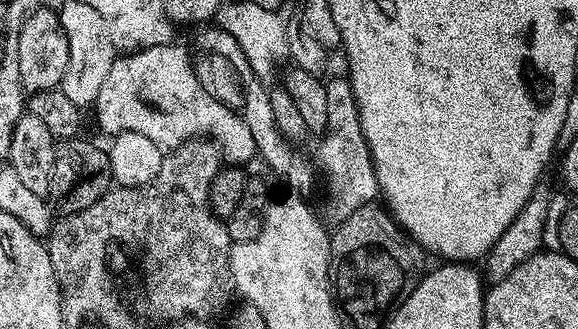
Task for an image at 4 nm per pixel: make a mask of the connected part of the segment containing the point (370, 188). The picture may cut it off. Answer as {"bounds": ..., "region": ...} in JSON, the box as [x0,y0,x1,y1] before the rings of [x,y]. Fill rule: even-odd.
{"bounds":[316,76,379,213],"region":[[[345,76],[334,77],[325,82],[328,103],[326,104],[326,134],[321,138],[318,145],[318,161],[316,165],[319,170],[326,172],[330,180],[330,193],[334,197],[346,197],[346,213],[356,211],[362,205],[369,205],[379,196],[378,180],[374,174],[374,160],[370,154],[368,143],[364,139],[364,131],[360,127],[356,99],[352,95],[352,87]]]}

